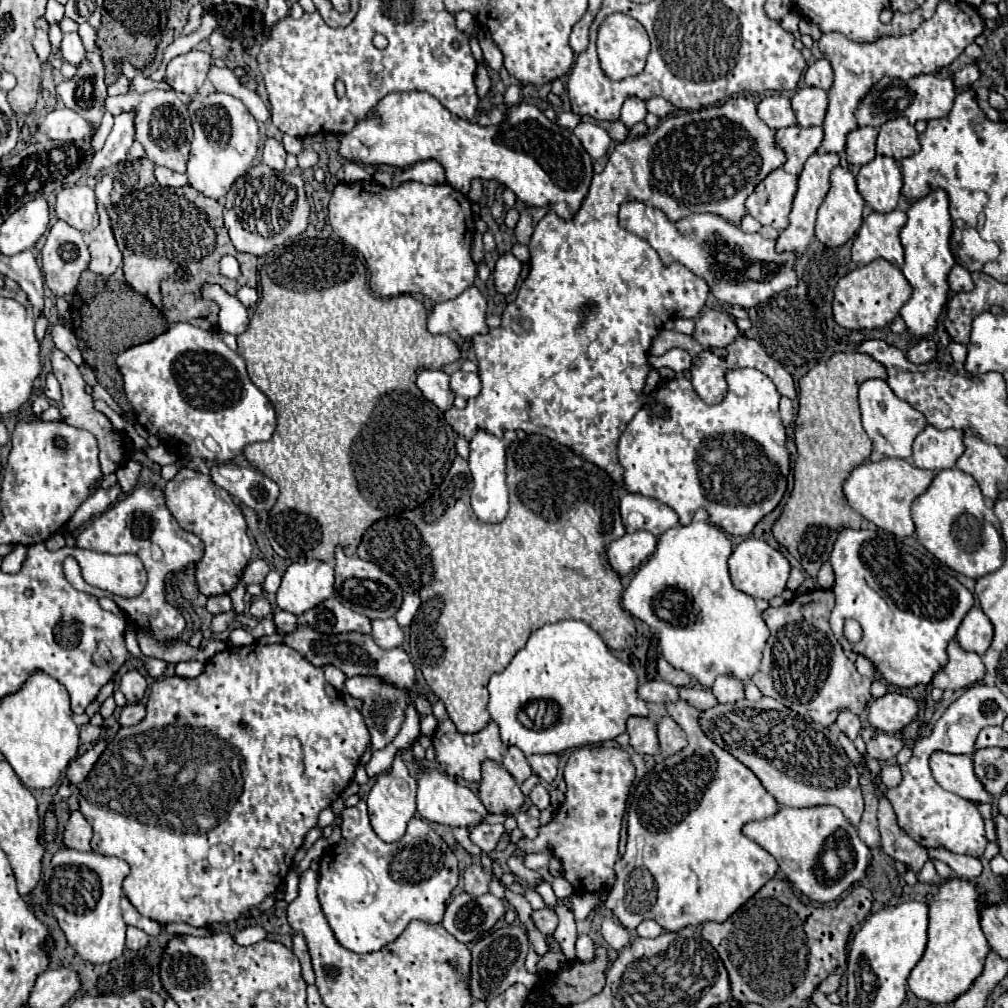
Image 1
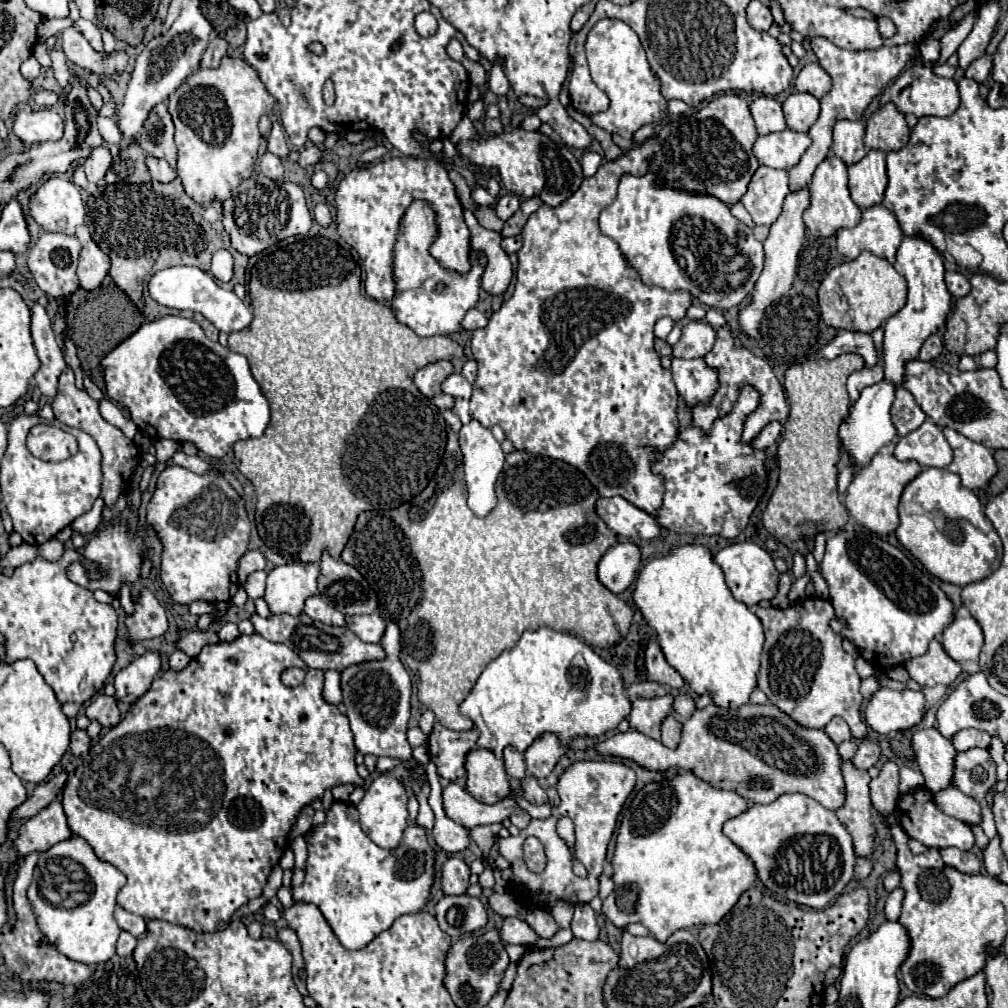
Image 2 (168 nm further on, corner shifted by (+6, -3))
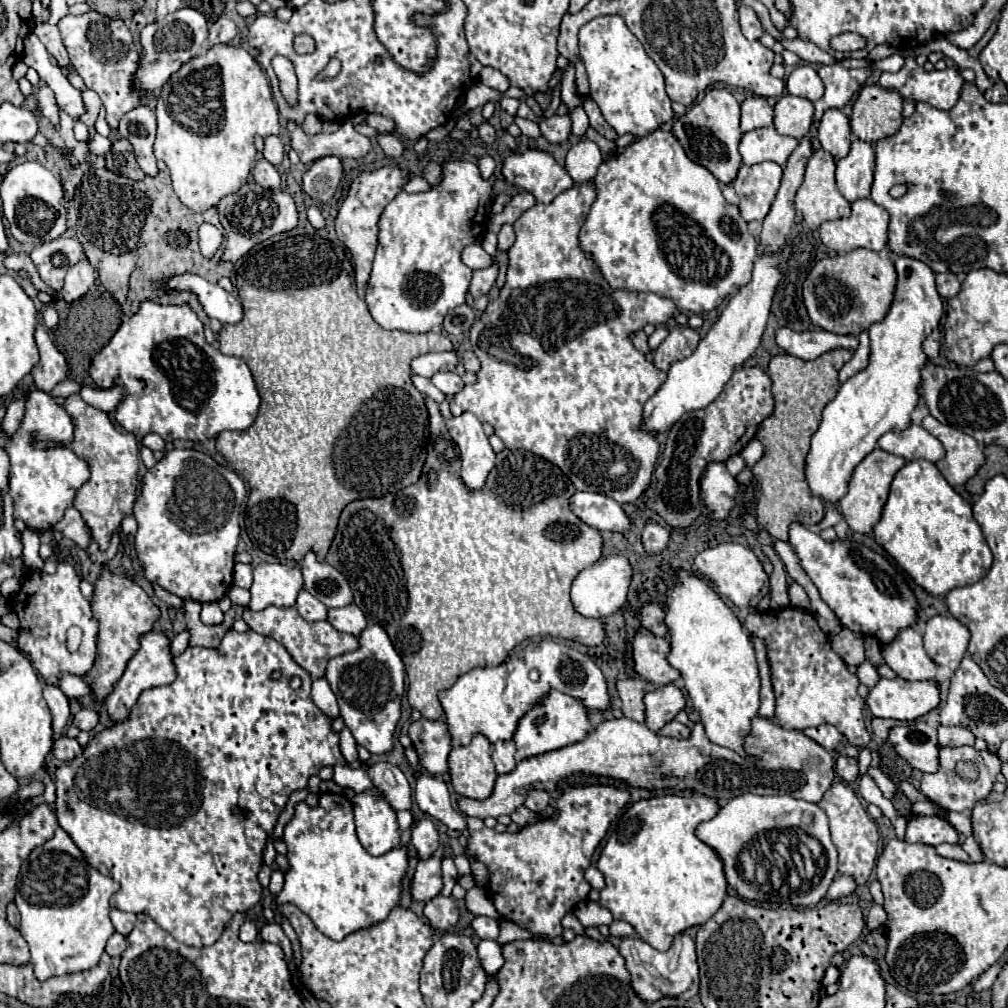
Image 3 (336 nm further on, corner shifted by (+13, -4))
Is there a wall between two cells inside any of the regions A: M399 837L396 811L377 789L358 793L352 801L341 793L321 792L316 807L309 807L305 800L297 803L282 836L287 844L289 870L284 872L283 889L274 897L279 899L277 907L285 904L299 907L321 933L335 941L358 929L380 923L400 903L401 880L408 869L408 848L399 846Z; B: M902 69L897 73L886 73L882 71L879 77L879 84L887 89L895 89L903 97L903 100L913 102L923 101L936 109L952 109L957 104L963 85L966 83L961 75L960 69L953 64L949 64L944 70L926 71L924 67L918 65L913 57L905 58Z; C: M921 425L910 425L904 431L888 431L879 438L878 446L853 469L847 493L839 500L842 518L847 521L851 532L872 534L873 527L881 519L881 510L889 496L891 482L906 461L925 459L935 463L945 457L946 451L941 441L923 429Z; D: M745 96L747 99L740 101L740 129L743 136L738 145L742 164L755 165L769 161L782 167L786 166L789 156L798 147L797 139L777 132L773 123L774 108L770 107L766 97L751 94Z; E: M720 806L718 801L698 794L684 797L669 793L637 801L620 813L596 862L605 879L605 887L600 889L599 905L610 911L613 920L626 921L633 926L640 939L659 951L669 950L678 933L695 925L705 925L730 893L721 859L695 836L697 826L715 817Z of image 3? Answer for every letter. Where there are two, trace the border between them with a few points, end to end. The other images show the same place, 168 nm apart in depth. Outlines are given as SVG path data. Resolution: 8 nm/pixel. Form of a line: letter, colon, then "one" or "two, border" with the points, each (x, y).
A: two, border (352, 801), (356, 837), (370, 854), (383, 854), (398, 846)
B: one
C: two, border (877, 446), (902, 456), (906, 460)
D: two, border (773, 126), (760, 126), (743, 132)
E: one

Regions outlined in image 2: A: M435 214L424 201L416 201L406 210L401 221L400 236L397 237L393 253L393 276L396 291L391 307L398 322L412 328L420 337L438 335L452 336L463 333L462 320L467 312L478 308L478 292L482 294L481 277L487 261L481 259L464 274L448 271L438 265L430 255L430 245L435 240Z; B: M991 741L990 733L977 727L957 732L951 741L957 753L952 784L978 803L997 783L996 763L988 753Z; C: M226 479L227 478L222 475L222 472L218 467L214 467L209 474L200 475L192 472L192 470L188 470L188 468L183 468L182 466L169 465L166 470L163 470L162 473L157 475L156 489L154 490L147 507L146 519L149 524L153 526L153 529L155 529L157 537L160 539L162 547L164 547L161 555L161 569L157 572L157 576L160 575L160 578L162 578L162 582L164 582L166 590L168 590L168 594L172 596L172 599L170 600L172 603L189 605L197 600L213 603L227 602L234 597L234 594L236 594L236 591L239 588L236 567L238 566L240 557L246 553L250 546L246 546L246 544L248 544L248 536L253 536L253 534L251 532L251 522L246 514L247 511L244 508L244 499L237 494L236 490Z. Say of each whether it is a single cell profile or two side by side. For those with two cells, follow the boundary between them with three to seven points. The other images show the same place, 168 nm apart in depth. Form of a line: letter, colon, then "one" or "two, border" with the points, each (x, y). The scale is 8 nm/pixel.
A: one
B: two, border (987, 749), (984, 747), (972, 747), (957, 753)
C: one

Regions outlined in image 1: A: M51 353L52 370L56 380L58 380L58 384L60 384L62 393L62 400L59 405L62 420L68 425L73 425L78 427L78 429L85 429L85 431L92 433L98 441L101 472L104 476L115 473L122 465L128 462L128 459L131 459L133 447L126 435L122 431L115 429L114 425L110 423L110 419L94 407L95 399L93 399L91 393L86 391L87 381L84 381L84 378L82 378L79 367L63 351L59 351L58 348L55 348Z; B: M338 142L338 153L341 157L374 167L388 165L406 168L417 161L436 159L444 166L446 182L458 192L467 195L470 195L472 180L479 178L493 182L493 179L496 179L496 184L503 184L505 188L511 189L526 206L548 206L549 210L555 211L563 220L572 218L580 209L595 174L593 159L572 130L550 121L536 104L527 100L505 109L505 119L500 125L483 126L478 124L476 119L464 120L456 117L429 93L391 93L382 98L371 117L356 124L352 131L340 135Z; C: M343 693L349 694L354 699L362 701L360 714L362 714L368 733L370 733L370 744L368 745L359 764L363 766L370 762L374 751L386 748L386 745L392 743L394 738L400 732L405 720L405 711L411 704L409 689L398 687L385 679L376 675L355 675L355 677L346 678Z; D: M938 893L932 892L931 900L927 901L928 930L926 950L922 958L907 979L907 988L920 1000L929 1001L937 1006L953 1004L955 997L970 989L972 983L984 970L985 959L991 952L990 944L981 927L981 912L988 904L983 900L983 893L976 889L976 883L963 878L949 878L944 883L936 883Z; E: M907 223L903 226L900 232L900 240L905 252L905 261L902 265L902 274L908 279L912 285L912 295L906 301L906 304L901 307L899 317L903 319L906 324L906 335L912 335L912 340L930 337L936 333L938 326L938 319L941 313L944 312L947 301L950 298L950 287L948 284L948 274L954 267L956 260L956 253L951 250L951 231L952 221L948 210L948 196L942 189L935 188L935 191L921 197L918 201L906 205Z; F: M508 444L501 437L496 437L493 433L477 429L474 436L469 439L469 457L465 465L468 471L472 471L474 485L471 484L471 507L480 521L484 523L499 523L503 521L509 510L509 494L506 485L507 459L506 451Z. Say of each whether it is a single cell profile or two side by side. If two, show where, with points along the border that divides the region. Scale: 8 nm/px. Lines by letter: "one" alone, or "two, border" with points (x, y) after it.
A: one
B: one
C: one
D: one
E: one
F: one

